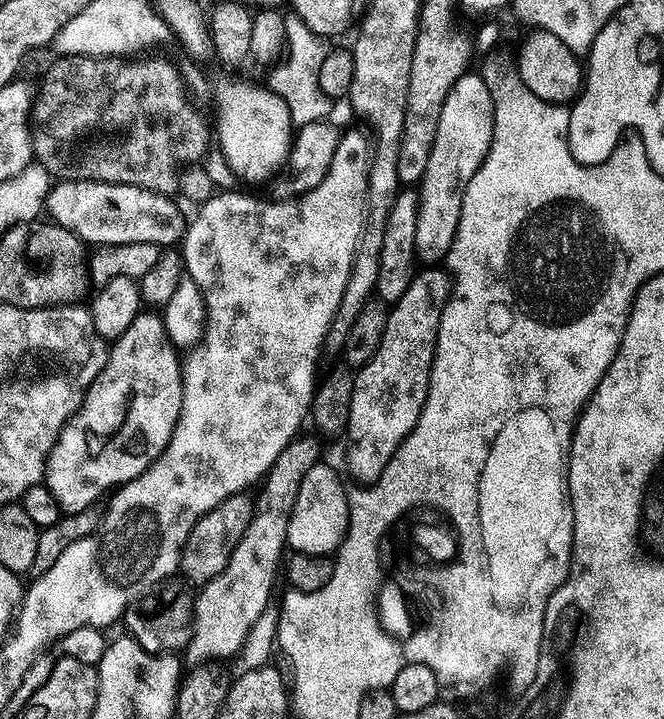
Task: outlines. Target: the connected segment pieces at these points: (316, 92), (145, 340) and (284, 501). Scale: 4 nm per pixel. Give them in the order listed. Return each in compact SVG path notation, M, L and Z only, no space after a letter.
M292 14L284 22L283 47L288 48L281 64L273 63L268 72L267 87L271 92L284 100L289 108L289 118L293 125L309 124L315 120L324 120L327 112L334 108L333 101L320 93L318 70L330 50L325 37L316 36L306 25Z
M141 311L134 322L130 322L130 330L111 345L106 366L98 378L94 378L82 406L68 419L58 434L58 442L54 442L50 450L43 483L48 485L50 494L54 494L61 513L93 507L100 495L103 497L109 490L138 478L138 474L146 471L160 457L162 450L166 450L174 434L174 426L182 410L182 360L166 334L163 319L152 312L155 311Z
M297 435L295 440L288 443L286 450L278 454L274 466L270 466L259 485L260 493L255 493L252 517L226 566L219 576L210 578L210 582L203 584L195 593L191 636L186 649L192 666L224 662L220 660L234 657L262 610L273 599L272 584L268 580L274 579L276 571L282 568L282 557L286 552L286 526L294 498L298 498L298 486L302 486L306 470L322 460L319 442L312 436L304 435Z

